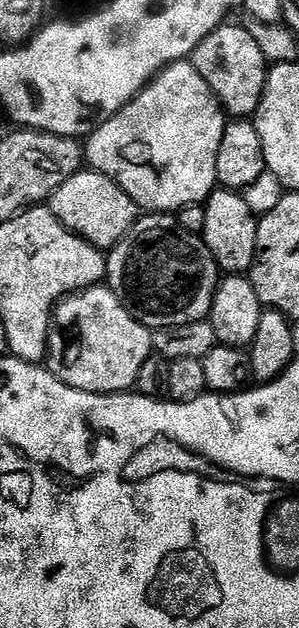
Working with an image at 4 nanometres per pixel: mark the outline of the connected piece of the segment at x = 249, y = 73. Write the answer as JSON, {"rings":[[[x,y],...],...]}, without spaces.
{"rings":[[[221,25],[217,31],[207,35],[190,57],[190,62],[202,73],[206,85],[216,94],[216,100],[232,117],[255,116],[266,89],[268,68],[267,57],[258,47],[258,41],[250,37],[247,26],[228,27]]]}

